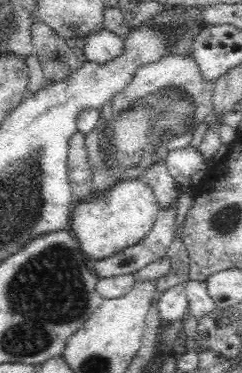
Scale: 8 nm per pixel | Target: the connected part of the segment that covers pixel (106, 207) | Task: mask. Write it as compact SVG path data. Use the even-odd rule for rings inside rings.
M122 177L108 190L104 190L102 196L93 192L88 198L75 203L68 227L78 239L80 250L85 256L102 260L118 249L142 240L150 232L160 208L153 189L144 179Z

